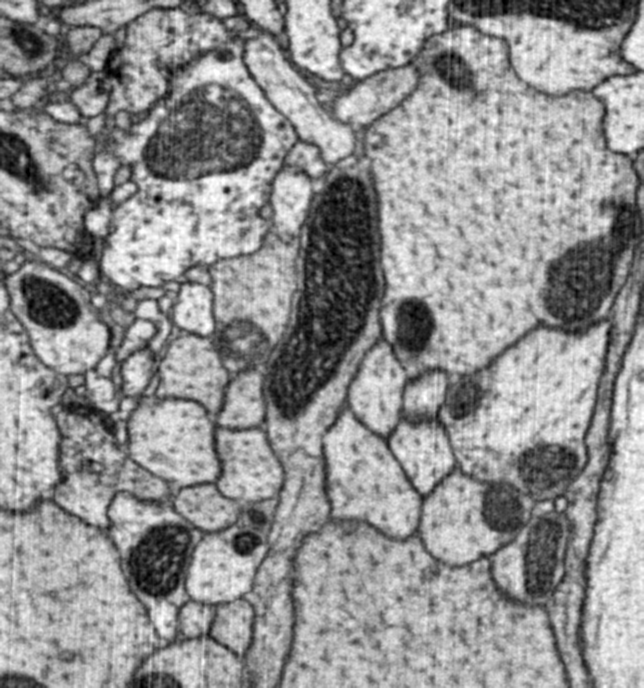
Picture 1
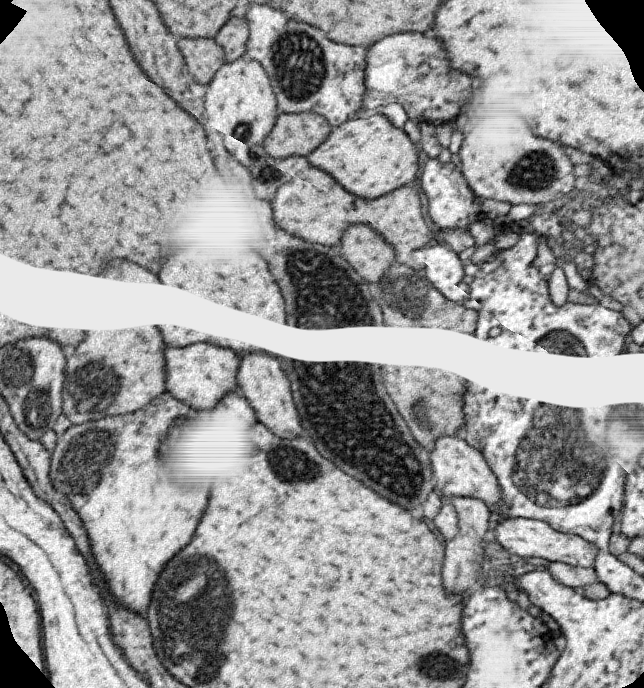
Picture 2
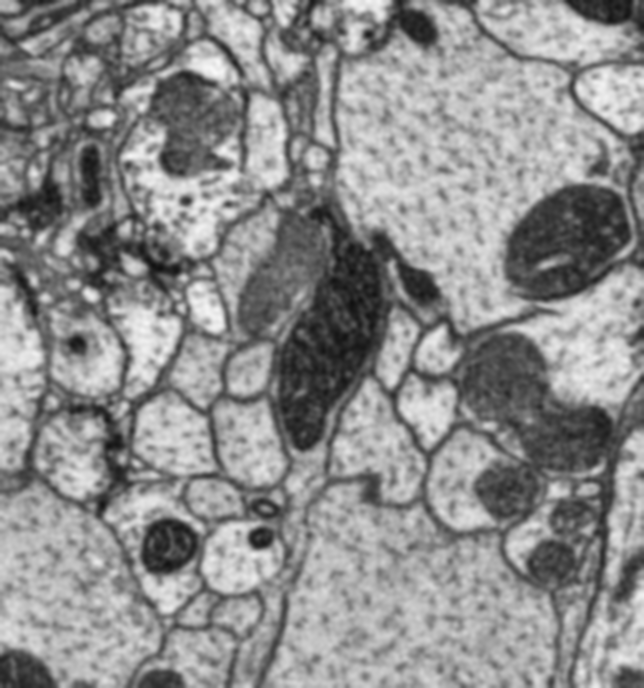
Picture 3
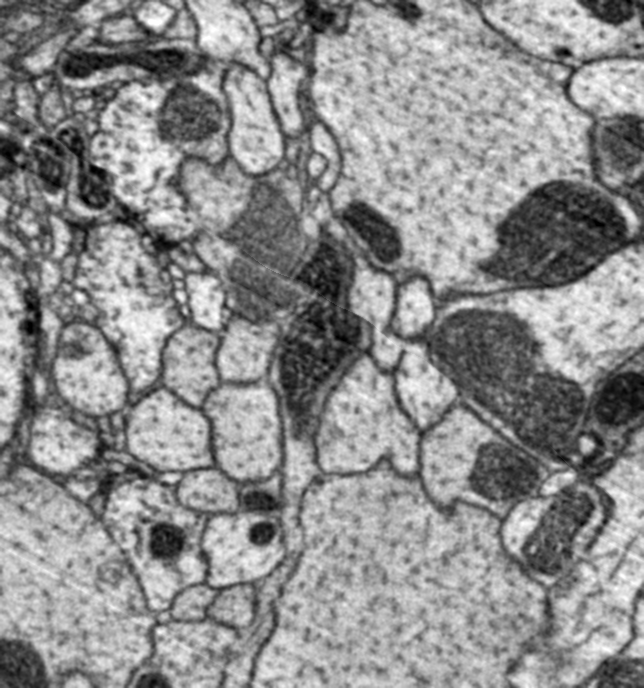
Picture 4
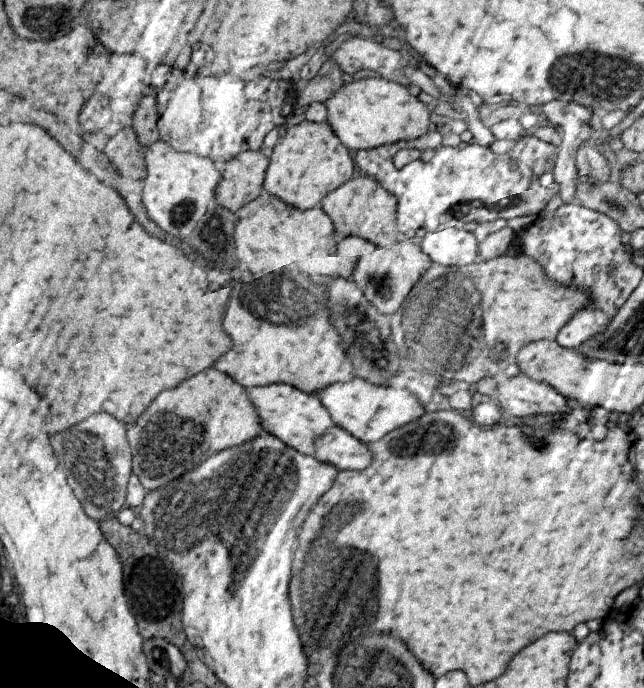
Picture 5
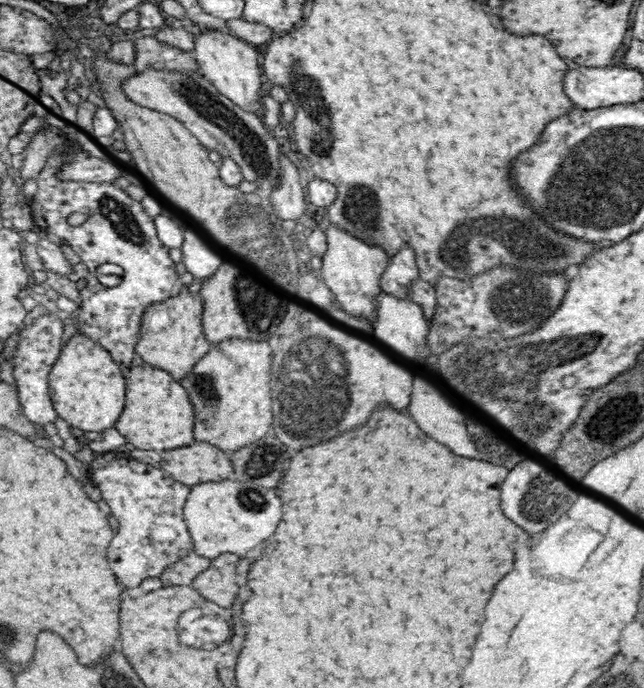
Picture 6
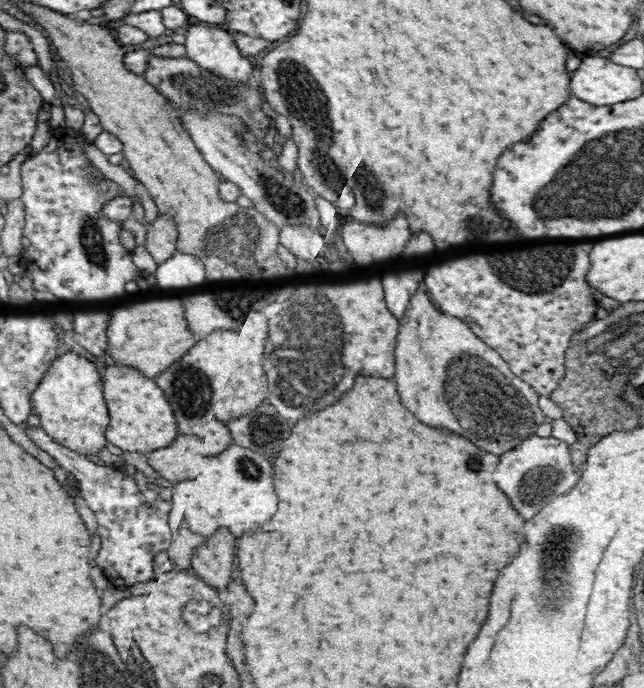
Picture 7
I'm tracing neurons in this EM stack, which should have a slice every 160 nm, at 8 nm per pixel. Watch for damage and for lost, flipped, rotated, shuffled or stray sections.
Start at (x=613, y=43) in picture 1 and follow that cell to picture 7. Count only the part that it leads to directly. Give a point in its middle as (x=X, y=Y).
(x=592, y=2)

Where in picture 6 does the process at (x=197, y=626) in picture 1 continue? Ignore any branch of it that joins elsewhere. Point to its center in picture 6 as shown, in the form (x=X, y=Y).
(x=184, y=573)

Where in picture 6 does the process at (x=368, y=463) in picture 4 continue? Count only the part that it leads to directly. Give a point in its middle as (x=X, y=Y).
(x=332, y=374)

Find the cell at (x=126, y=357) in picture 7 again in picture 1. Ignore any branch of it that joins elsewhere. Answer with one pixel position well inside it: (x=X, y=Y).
(x=193, y=368)

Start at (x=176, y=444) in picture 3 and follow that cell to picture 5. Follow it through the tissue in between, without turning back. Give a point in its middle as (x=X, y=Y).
(x=306, y=164)

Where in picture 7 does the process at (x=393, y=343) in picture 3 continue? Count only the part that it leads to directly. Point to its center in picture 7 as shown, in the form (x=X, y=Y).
(x=372, y=249)

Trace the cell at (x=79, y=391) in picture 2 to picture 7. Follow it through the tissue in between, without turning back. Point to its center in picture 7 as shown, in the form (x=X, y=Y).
(x=444, y=374)

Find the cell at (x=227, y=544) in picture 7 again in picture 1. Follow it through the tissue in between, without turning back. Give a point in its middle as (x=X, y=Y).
(x=234, y=623)

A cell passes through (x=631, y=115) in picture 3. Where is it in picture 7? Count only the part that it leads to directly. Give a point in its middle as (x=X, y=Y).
(x=598, y=82)

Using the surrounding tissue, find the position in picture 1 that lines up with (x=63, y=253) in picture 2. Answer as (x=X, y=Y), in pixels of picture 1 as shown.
(x=471, y=583)

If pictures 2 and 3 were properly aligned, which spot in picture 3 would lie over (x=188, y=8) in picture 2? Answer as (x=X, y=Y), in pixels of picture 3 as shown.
(x=216, y=668)

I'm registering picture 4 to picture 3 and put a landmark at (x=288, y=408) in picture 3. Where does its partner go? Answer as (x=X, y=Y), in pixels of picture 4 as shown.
(x=286, y=409)

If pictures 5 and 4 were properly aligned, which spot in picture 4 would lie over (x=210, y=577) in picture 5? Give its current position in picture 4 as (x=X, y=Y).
(x=581, y=351)

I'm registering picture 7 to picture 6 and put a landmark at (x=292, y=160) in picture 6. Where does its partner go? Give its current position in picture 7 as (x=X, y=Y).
(x=297, y=175)

